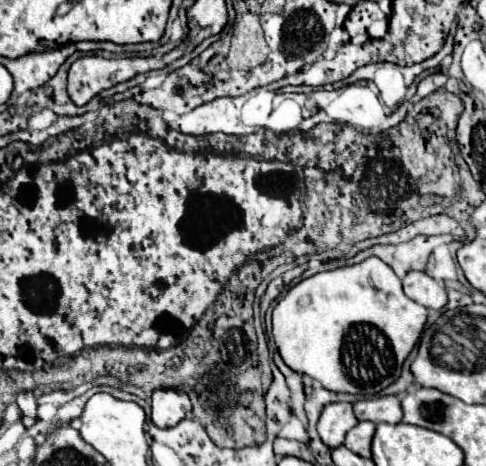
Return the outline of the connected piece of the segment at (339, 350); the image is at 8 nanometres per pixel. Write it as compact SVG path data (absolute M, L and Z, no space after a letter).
M370 257L358 265L324 271L294 285L272 311L272 333L280 357L292 371L316 379L328 391L372 397L400 377L406 357L424 331L426 315L428 311L422 305L404 295L396 273L382 259Z

